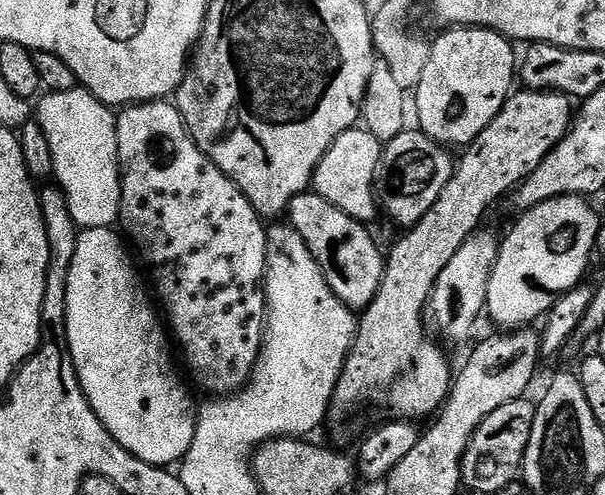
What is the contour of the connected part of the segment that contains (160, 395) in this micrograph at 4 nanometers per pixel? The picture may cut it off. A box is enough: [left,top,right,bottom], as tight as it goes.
[65,227,198,468]

